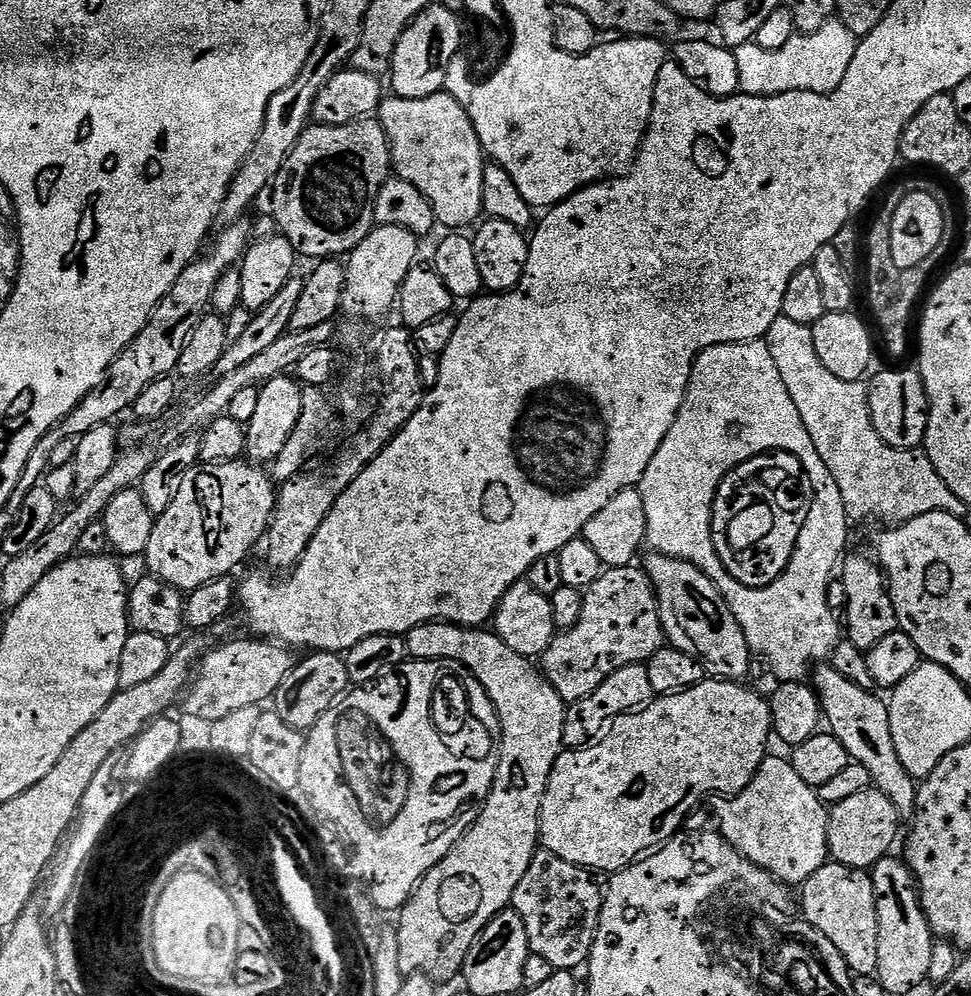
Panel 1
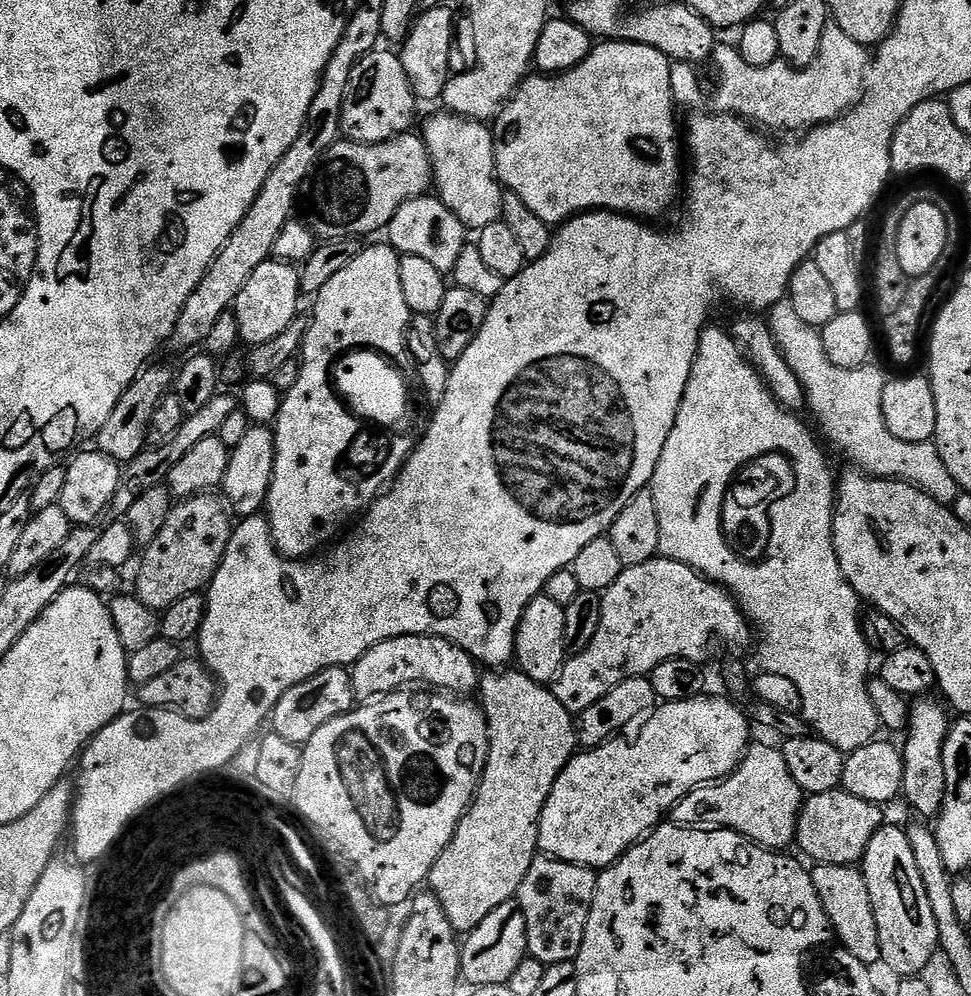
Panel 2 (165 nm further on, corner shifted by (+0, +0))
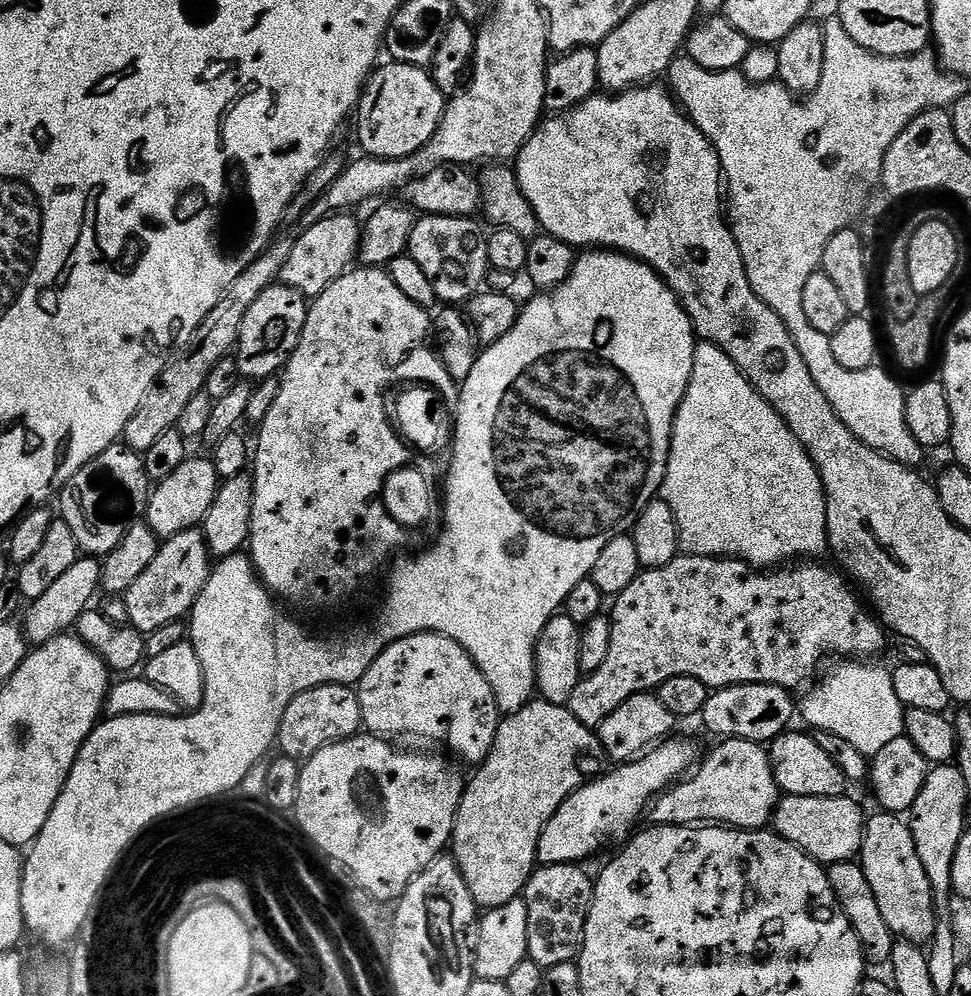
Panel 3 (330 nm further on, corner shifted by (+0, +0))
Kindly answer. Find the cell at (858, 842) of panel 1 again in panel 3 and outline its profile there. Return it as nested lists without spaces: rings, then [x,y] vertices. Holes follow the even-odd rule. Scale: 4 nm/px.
[[[781,795],[772,813],[771,827],[776,835],[798,846],[811,860],[831,866],[847,860],[855,861],[860,855],[866,812],[850,798],[842,796],[790,796]]]

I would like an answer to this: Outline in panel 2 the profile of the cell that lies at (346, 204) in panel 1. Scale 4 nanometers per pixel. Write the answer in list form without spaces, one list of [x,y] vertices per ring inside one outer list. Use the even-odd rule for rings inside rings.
[[[405,134],[377,144],[359,144],[341,138],[334,146],[330,146],[324,159],[320,161],[314,178],[309,179],[303,189],[302,216],[308,227],[312,229],[313,236],[321,241],[360,240],[371,232],[383,233],[394,218],[394,214],[398,214],[398,206],[419,196],[429,195],[433,184],[432,159],[424,144],[423,135]]]

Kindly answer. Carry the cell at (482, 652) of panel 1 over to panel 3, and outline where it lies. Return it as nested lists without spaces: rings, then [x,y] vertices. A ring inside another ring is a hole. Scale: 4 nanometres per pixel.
[[[533,698],[528,704],[507,713],[496,726],[496,736],[484,763],[475,769],[472,781],[467,781],[460,795],[456,821],[452,827],[450,855],[460,868],[474,902],[484,910],[506,906],[523,893],[526,882],[537,867],[538,838],[552,815],[575,788],[581,788],[589,778],[605,771],[606,757],[599,735],[578,722],[562,704],[552,704],[543,698]]]

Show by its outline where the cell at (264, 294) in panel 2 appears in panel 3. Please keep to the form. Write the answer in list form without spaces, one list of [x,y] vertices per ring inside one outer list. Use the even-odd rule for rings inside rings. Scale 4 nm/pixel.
[[[273,282],[262,290],[242,318],[240,335],[234,349],[237,373],[252,382],[264,380],[267,376],[275,377],[296,349],[302,326],[306,322],[308,306],[309,301],[302,293],[285,284]]]

